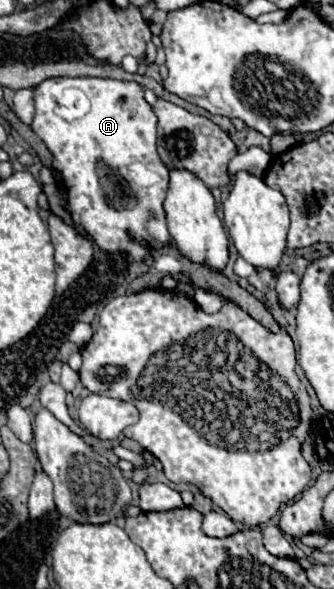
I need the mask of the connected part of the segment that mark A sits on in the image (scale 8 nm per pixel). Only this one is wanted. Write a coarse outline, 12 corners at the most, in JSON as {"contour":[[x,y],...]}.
{"contour":[[55,77],[31,129],[75,225],[143,263],[169,169],[135,81]]}

